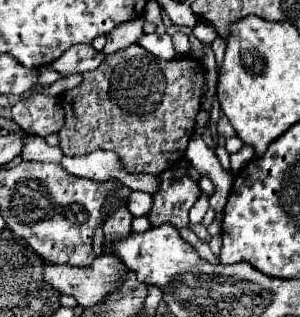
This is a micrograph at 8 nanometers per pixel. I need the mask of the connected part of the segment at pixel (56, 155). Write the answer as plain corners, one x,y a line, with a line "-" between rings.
25,137
25,147
23,147
23,161
53,161
59,163
63,153
59,147
49,147
43,137

